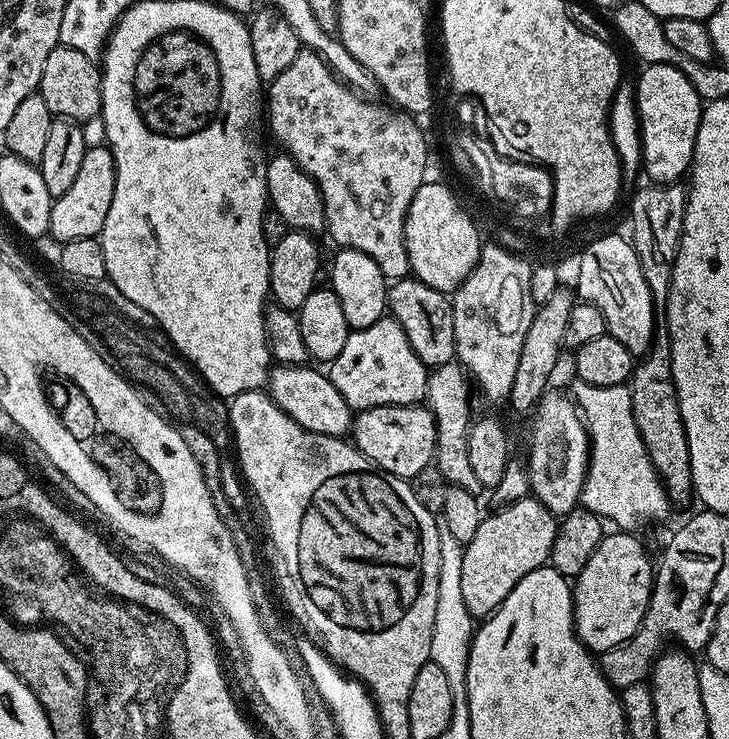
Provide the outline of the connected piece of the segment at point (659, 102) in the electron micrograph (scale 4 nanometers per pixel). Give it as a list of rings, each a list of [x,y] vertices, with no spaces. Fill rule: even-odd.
[[[650,64],[643,69],[640,81],[635,81],[636,111],[639,113],[639,129],[643,143],[642,172],[649,176],[649,181],[657,184],[674,184],[691,169],[694,142],[700,125],[702,101],[690,86],[690,78],[669,64]]]

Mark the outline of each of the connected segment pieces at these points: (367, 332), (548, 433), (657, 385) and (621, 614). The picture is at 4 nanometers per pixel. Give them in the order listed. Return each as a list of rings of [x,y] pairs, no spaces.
[[[388,314],[374,322],[374,326],[349,331],[342,354],[330,362],[330,368],[332,384],[353,410],[391,404],[420,404],[428,394],[429,365],[418,358],[402,326],[398,326]]]
[[[548,390],[536,404],[531,413],[532,421],[528,424],[528,456],[526,463],[528,466],[528,478],[532,483],[531,495],[537,500],[541,500],[550,510],[552,515],[563,518],[580,504],[580,495],[584,479],[588,473],[588,454],[590,451],[590,437],[584,423],[583,415],[576,407],[573,397],[560,392]]]
[[[657,323],[652,331],[652,345],[648,347],[647,355],[633,367],[632,375],[626,386],[632,391],[630,406],[634,414],[634,426],[638,426],[638,434],[646,446],[646,454],[655,466],[660,480],[664,484],[664,492],[673,505],[684,504],[693,499],[692,475],[690,474],[690,446],[686,442],[686,426],[682,422],[682,410],[678,406],[678,394],[672,377],[672,343],[668,333],[667,323]]]
[[[628,530],[609,531],[598,542],[594,554],[590,554],[590,562],[574,578],[572,617],[576,636],[593,654],[626,642],[644,621],[652,597],[654,560],[648,557],[643,542],[636,536],[639,535]]]

